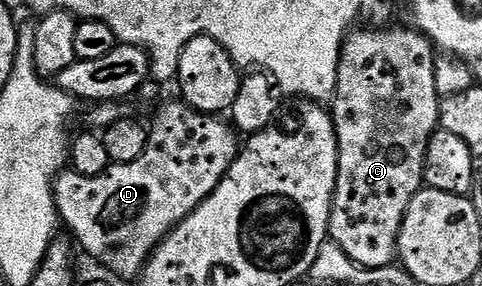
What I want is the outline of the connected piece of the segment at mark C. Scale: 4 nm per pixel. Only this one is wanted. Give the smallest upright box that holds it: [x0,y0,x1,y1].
[329,26,441,270]

